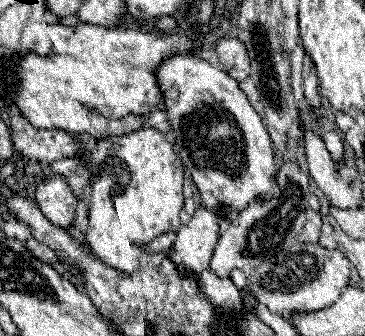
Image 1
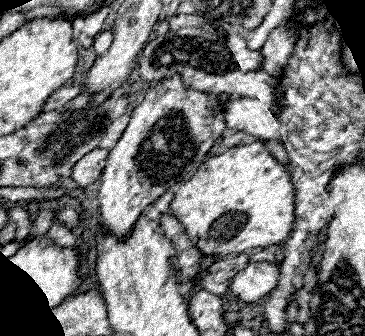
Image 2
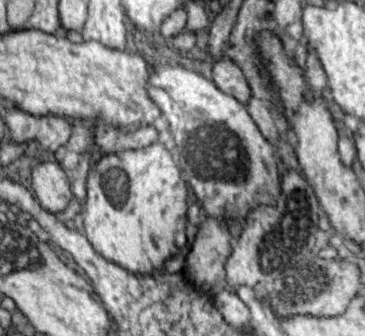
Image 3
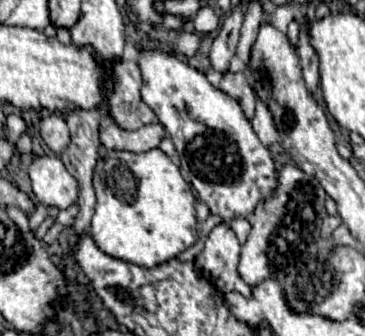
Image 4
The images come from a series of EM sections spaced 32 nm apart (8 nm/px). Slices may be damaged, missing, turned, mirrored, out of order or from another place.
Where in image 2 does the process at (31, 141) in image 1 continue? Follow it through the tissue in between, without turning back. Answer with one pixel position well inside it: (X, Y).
(207, 309)

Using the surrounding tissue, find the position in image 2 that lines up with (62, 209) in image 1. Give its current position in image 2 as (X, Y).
(261, 270)

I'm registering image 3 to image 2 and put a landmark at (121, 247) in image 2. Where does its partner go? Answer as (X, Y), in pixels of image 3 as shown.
(145, 81)

